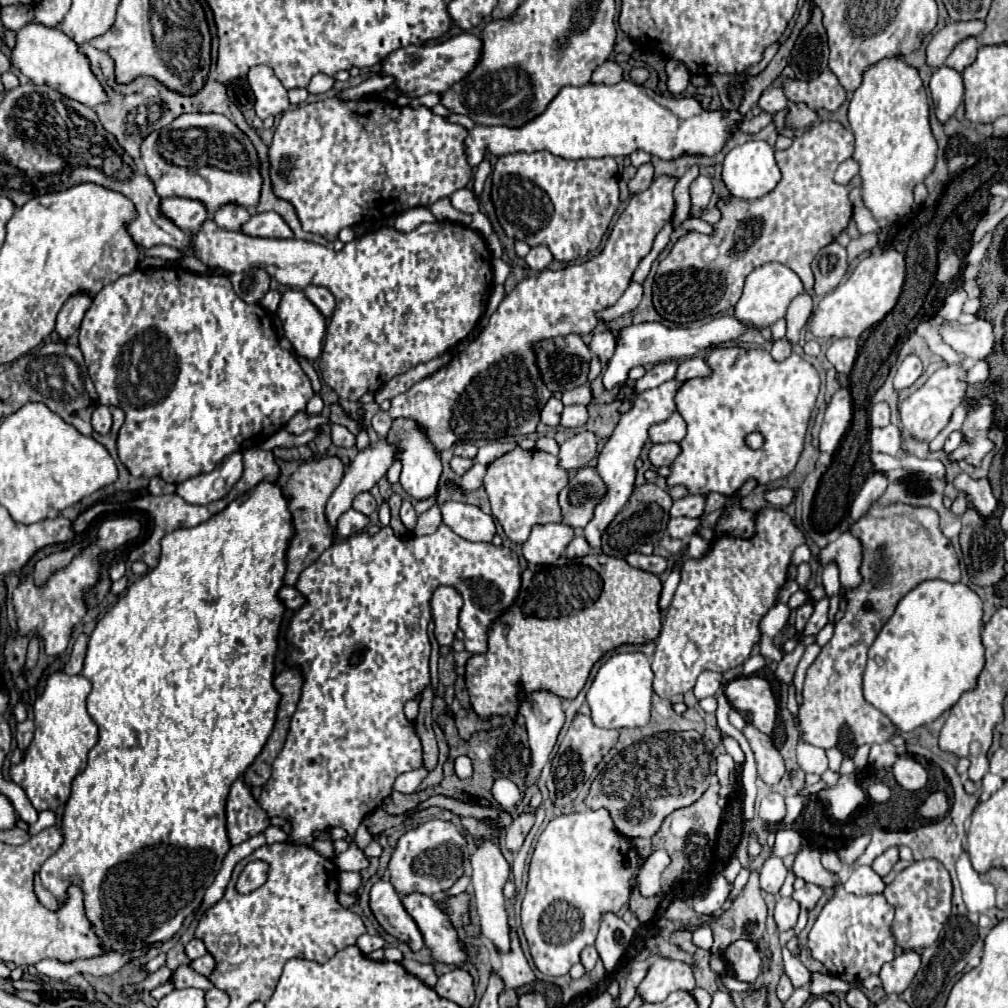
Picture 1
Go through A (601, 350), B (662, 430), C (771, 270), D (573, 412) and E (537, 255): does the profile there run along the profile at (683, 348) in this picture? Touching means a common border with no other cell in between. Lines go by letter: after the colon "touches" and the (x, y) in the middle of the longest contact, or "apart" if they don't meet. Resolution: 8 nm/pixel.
A: touches (614, 350)
B: apart
C: touches (742, 321)
D: apart
E: apart

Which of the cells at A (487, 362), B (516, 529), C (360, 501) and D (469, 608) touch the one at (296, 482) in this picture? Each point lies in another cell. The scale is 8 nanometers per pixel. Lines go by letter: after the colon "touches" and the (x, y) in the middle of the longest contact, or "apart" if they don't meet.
A: touches (326, 504)
B: apart
C: apart
D: touches (312, 563)

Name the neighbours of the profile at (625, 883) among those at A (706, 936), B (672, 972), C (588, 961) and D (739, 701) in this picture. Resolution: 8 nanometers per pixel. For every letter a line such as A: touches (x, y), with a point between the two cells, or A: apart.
A: apart
B: apart
C: touches (582, 950)
D: apart

